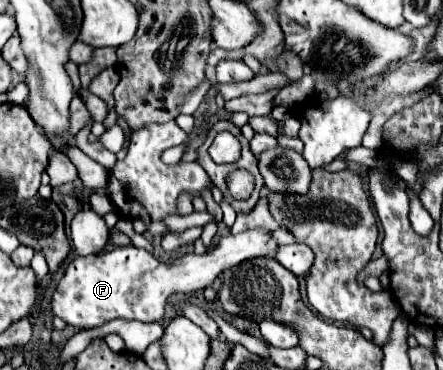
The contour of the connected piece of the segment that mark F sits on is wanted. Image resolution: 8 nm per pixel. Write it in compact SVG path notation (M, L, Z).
M255 228L235 236L229 234L221 238L211 252L205 252L201 256L185 254L183 258L173 260L171 264L161 264L153 258L151 252L135 246L75 258L53 294L53 314L77 328L97 328L115 318L157 322L163 318L165 302L171 294L203 290L211 286L215 278L223 274L227 268L233 268L253 258L273 258L277 248L279 244L275 242L269 230Z

